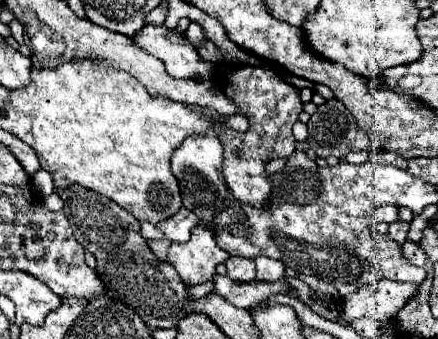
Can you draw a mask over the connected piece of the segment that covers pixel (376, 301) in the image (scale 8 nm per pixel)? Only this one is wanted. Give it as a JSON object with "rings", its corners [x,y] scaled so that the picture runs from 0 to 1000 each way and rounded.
{"rings":[[[868,820],[858,838],[831,838],[817,861],[790,873],[781,891],[781,932],[790,950],[831,932],[886,950],[954,867],[954,855],[959,844],[945,832]]]}

